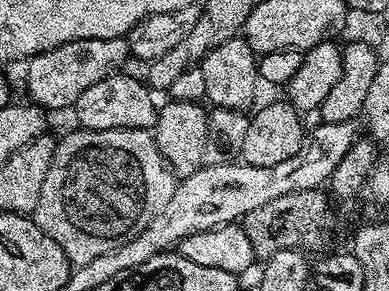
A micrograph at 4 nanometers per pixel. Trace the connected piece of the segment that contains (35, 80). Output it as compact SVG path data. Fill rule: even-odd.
M126 37L68 41L56 49L48 49L25 60L26 91L31 95L27 96L37 106L51 112L58 111L61 107L73 108L74 102L80 97L80 93L84 93L84 89L96 85L96 81L104 81L104 77L121 72L125 68L122 66L126 59L130 58L130 40Z

